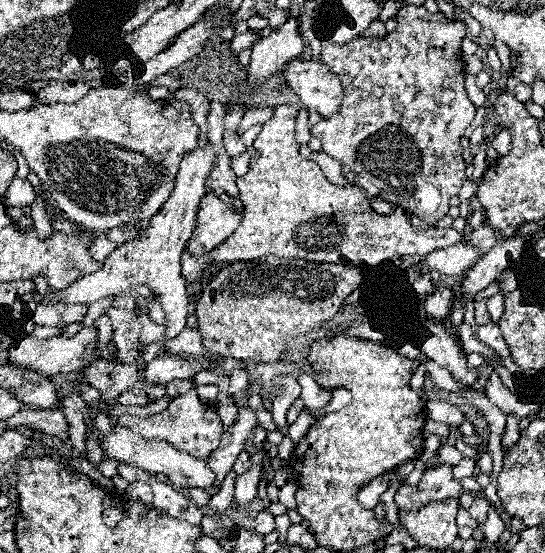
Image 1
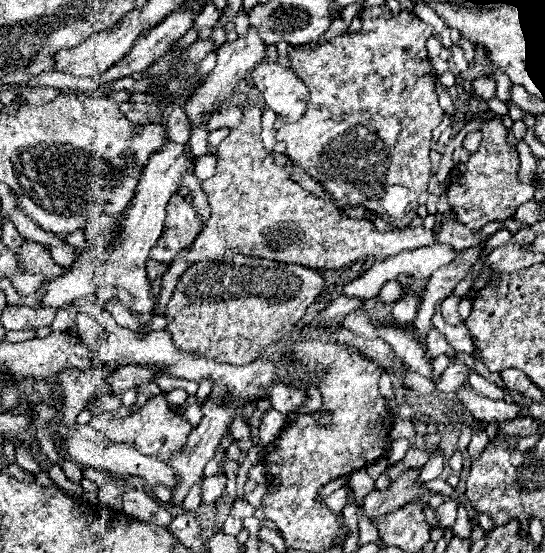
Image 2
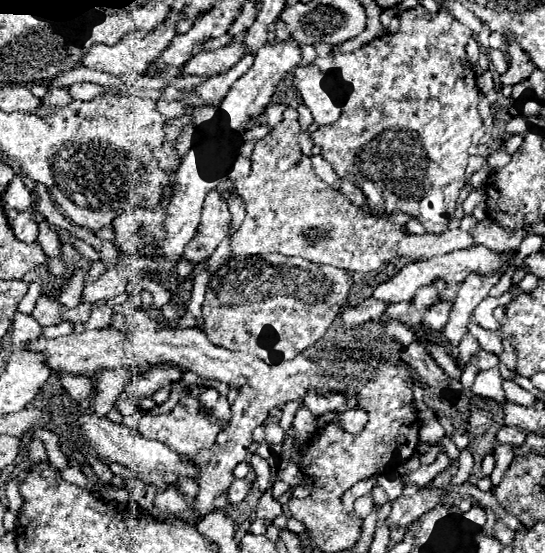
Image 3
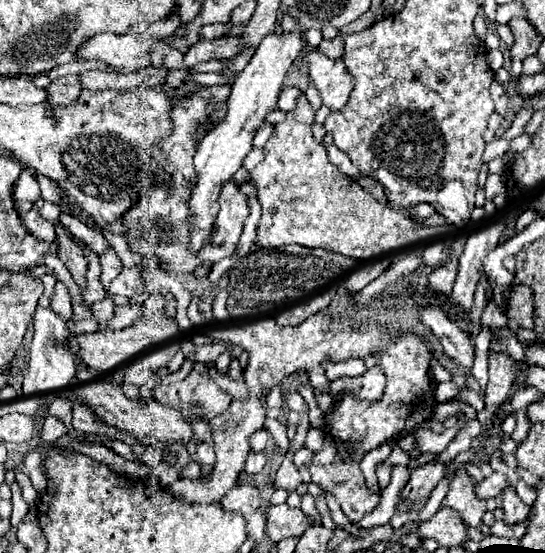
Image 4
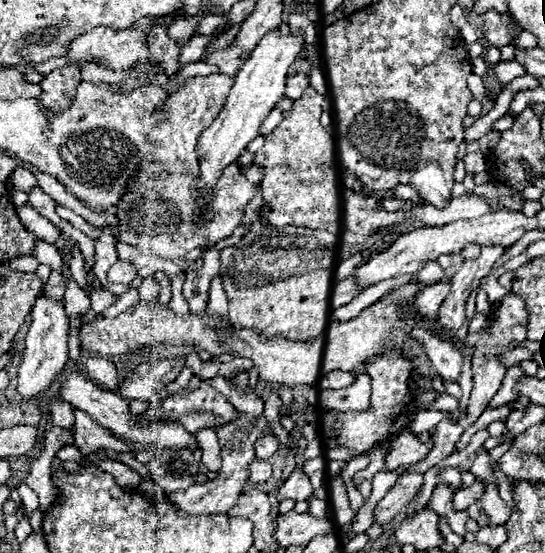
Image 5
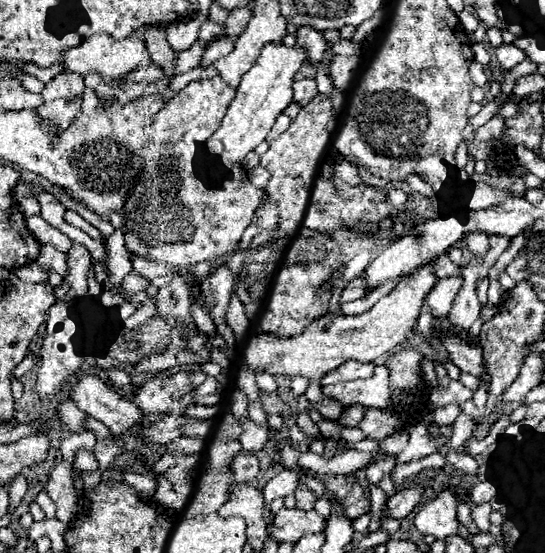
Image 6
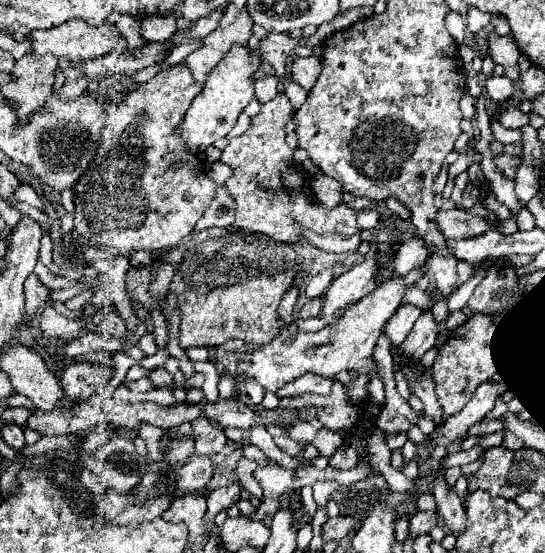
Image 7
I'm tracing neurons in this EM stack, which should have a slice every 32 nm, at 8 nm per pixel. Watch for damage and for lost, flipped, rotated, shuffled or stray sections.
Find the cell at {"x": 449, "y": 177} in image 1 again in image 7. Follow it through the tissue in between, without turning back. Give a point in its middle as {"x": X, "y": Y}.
{"x": 386, "y": 111}

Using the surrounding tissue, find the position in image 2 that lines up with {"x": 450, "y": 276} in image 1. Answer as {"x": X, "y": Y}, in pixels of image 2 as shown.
{"x": 417, "y": 277}

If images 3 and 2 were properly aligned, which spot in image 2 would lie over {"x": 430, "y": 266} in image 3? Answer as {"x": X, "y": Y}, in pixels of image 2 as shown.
{"x": 396, "y": 263}

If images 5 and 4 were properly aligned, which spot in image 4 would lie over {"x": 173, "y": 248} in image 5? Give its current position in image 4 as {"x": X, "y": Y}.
{"x": 177, "y": 265}

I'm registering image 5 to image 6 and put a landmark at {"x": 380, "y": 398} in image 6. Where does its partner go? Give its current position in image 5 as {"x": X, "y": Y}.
{"x": 363, "y": 405}

